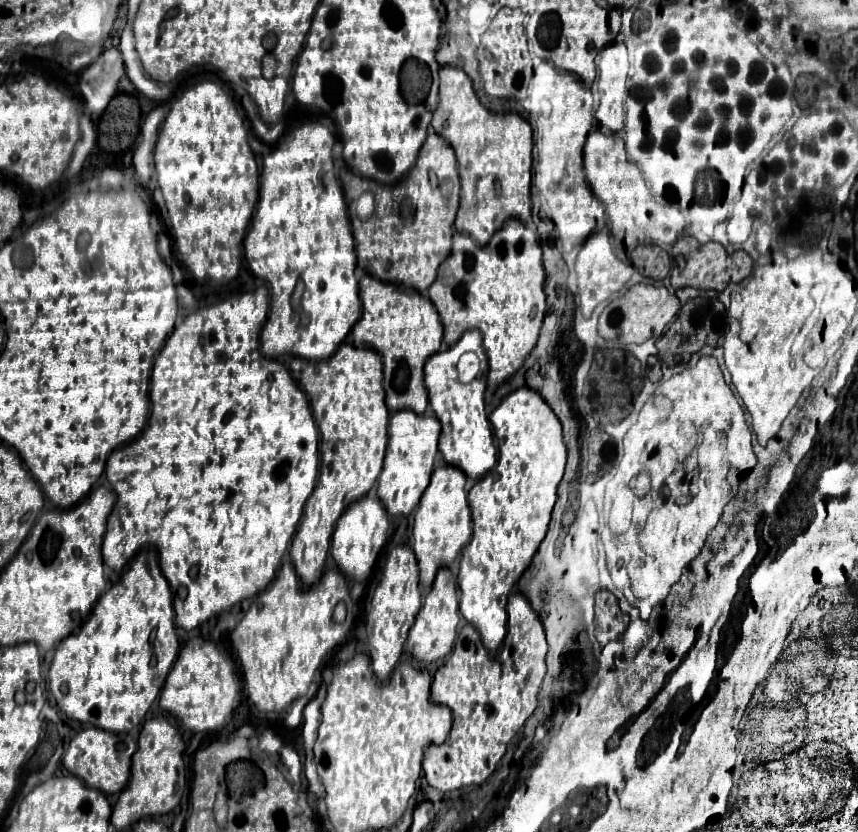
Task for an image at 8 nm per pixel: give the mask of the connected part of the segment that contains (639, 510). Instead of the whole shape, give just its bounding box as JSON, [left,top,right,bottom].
[602,355,756,619]

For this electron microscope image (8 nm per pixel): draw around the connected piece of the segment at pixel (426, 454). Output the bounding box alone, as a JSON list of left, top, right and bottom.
[378,411,440,515]

